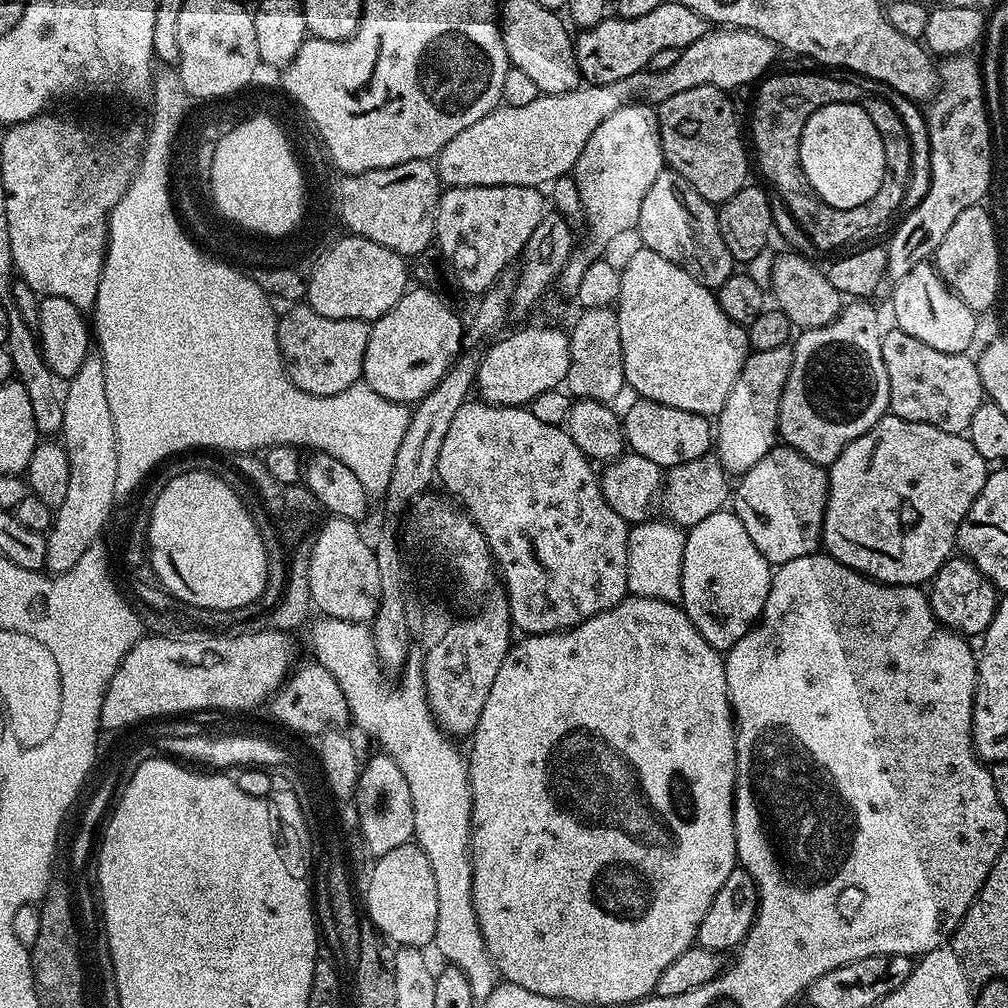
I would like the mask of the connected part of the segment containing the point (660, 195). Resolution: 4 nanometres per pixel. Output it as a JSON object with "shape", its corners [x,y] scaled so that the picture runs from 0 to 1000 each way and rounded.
{"shape":[[[660,169],[649,177],[649,185],[637,199],[637,212],[633,212],[631,226],[635,230],[634,241],[640,246],[657,252],[677,268],[681,268],[696,284],[713,288],[716,280],[728,272],[728,259],[720,240],[716,240],[716,228],[712,224],[711,207],[696,196],[677,173]]]}

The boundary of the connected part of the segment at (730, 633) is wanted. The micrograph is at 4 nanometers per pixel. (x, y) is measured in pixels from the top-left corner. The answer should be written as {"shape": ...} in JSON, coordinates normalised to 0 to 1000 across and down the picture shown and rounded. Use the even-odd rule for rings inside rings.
{"shape":[[[715,506],[696,514],[682,525],[677,554],[677,589],[674,598],[688,617],[692,629],[718,649],[727,643],[754,613],[760,593],[764,589],[768,563],[748,542],[740,522],[729,508]]]}

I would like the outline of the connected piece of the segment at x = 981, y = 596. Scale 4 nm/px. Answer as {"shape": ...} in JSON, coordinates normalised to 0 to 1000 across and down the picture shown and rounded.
{"shape":[[[948,550],[925,572],[920,593],[925,598],[925,607],[937,622],[965,633],[971,632],[982,621],[988,608],[990,584],[962,557]]]}

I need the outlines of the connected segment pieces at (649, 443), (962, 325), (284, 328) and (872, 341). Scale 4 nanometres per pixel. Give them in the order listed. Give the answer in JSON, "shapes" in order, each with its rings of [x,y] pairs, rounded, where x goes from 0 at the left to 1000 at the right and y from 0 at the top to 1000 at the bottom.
{"shapes":[[[[631,395],[628,398],[623,410],[617,413],[619,435],[626,447],[645,454],[657,466],[703,451],[708,440],[708,421],[703,414],[685,411],[685,407],[669,407],[669,403],[657,403],[648,397]]],[[[924,261],[907,264],[907,268],[899,272],[899,276],[888,279],[886,286],[889,286],[885,290],[888,324],[903,331],[903,335],[911,335],[911,339],[919,339],[919,343],[927,343],[927,347],[954,350],[961,348],[960,344],[968,333],[969,311],[958,304],[954,296],[945,292]]],[[[290,304],[274,319],[276,343],[282,353],[286,374],[304,391],[326,393],[339,391],[347,383],[358,380],[361,372],[366,318],[347,315],[323,315],[305,304]]],[[[841,300],[833,313],[814,325],[799,325],[785,342],[786,362],[774,393],[774,424],[772,433],[781,443],[792,446],[801,456],[823,462],[843,438],[859,431],[882,408],[881,372],[875,359],[873,313],[861,300]]]]}

